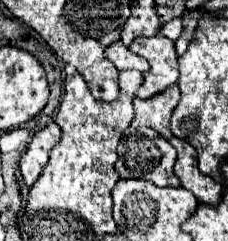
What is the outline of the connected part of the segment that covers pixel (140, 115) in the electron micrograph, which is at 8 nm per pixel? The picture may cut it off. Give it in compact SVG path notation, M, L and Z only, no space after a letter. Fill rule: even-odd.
M168 86L162 94L156 94L154 98L140 100L134 98L134 110L136 118L132 120L132 126L148 126L158 130L164 138L172 138L170 130L170 116L174 112L174 106L180 100L178 86Z

